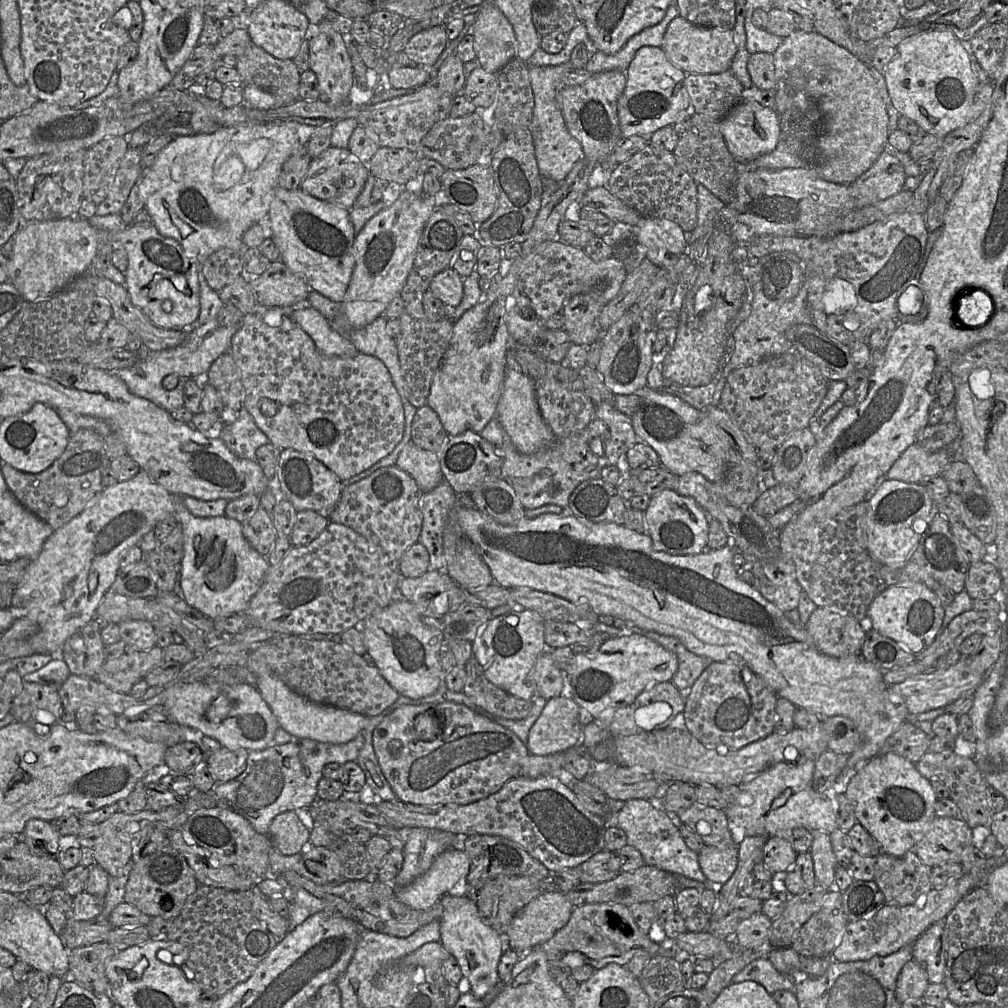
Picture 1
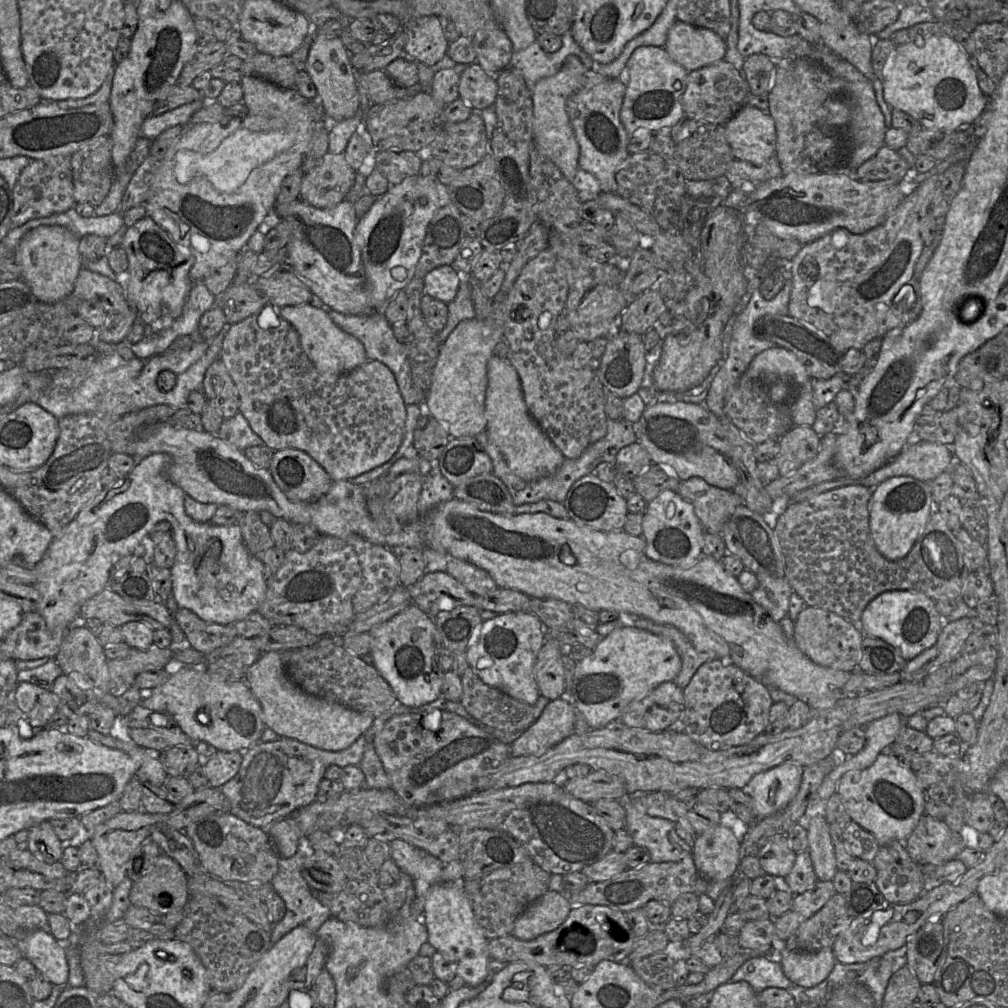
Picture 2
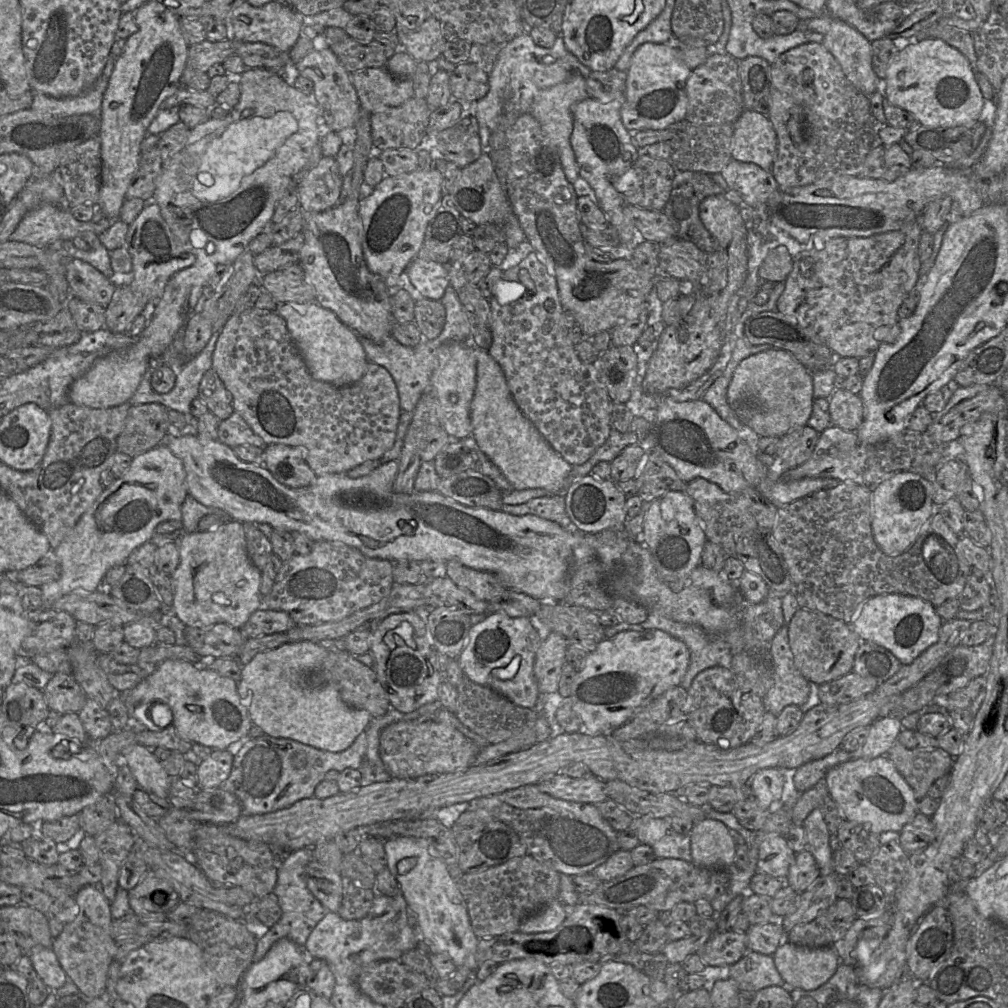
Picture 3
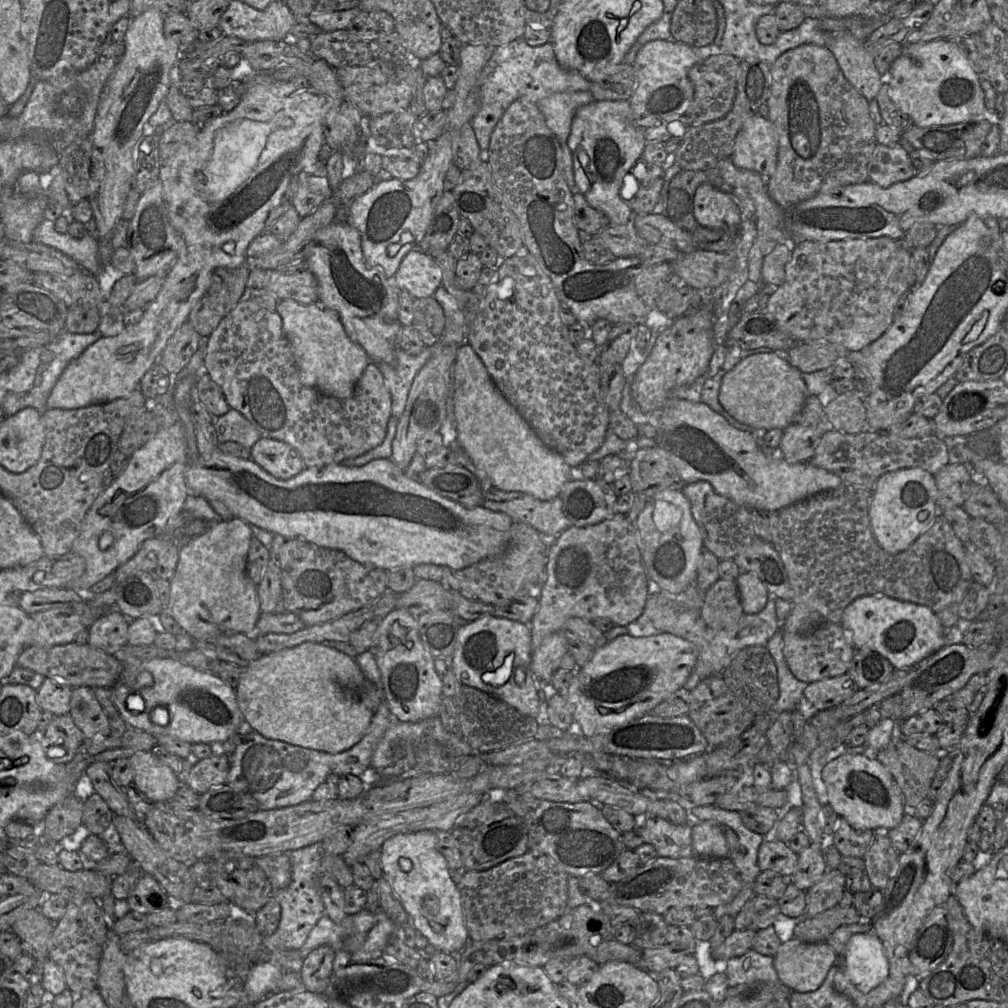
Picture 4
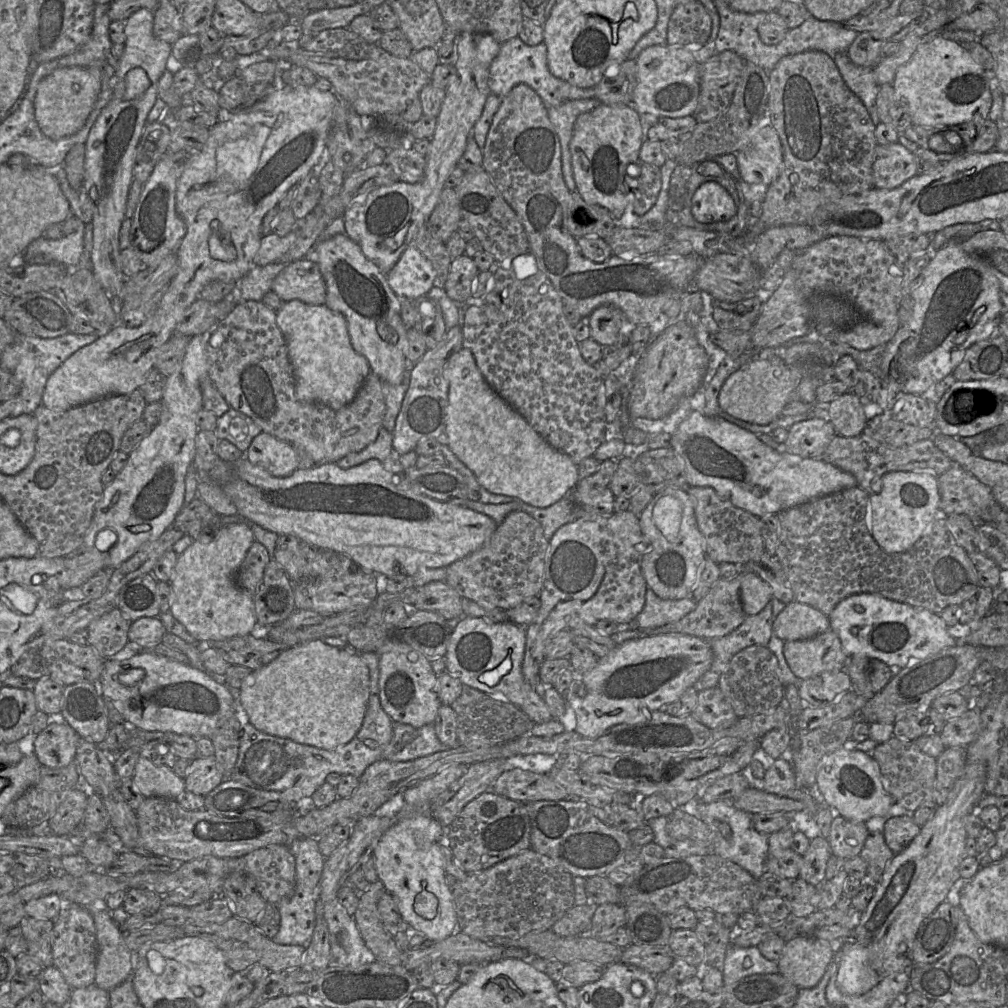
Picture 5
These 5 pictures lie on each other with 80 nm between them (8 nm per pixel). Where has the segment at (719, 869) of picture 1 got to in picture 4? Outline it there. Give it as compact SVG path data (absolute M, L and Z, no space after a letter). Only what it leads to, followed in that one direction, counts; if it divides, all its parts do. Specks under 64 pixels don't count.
M699 821L692 826L692 847L695 856L702 858L728 858L730 849L715 821Z

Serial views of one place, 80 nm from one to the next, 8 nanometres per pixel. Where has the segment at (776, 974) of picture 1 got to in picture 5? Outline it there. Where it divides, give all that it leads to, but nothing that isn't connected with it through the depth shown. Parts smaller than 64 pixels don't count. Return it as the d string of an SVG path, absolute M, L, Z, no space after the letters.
M730 944L721 972L724 985L730 985L751 975L776 974L778 964L763 957L756 946L741 948Z

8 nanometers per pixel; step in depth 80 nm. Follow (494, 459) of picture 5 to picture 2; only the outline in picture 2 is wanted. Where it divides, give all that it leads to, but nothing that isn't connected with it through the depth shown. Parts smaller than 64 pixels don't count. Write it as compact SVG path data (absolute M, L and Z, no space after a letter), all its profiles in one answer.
M493 355L487 363L487 378L485 431L489 441L498 447L511 471L523 480L554 474L565 457L530 415L515 368L507 359Z

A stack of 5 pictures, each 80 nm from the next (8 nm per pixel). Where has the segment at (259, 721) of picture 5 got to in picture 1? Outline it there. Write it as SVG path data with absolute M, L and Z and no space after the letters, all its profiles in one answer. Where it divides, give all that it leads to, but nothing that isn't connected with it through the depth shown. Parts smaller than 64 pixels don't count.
M272 673L258 674L256 689L268 704L279 727L299 738L324 743L344 744L352 740L368 724L369 717L327 704L312 702L291 690Z

